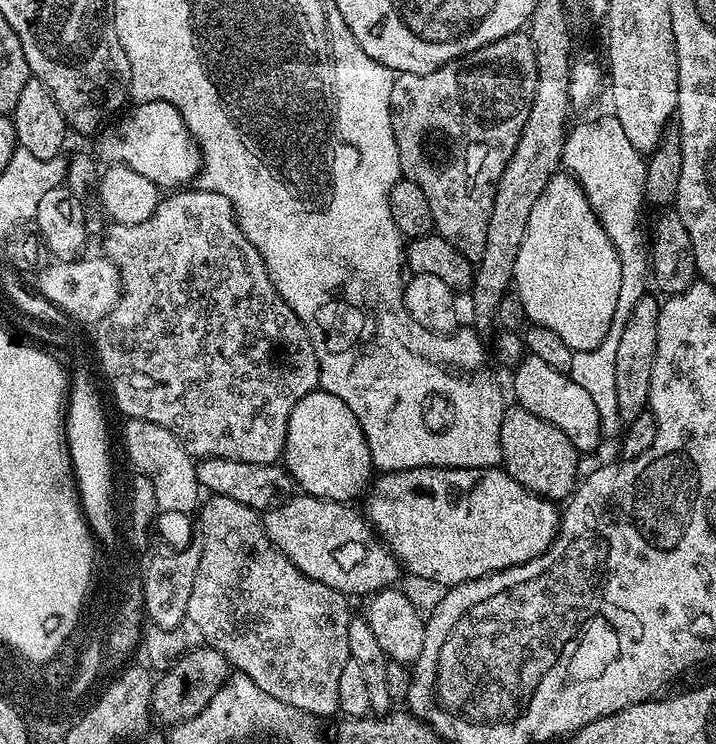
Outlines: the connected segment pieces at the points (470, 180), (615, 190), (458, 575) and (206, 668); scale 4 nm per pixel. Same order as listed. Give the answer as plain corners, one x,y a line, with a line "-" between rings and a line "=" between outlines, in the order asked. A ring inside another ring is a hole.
521,30
498,42
490,42
457,60
447,60
430,74
399,73
390,90
390,110
394,138
400,155
403,179
418,182
426,202
430,202
435,235
446,238
467,260
478,262
486,250
486,226
490,226
490,210
494,206
494,190
522,128
530,114
536,89
536,51
527,31
=
608,114
605,120
588,120
575,128
576,125
564,137
563,171
580,185
599,220
604,212
614,214
614,222
622,222
624,230
642,224
640,211
646,208
646,160
641,152
634,150
630,138
626,138
622,122
=
500,466
411,468
386,472
373,479
363,504
363,515
396,557
401,569
407,575
409,572
420,580
443,586
477,580
491,572
501,572
510,566
530,562
530,558
538,558
552,545
561,518
553,501
526,490
=
207,646
193,647
184,653
171,668
163,673
164,676
152,685
151,715
156,716
167,726
175,726
183,720
194,718
218,694
225,680
230,675
228,660
213,648

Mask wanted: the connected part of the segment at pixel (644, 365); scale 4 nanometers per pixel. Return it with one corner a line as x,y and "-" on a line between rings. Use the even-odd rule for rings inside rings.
651,295
640,296
638,306
630,310
630,318
626,318
626,326
622,326
618,354
614,354
614,390
618,394
618,414
624,422
638,418
638,414
642,414
648,408
650,374
658,346
658,314
661,306
661,301
655,295

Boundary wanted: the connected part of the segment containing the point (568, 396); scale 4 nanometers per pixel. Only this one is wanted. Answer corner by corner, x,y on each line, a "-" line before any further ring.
525,355
519,364
515,365
512,376
512,392
516,395
515,403
519,407
530,410
530,414
538,414
546,422
558,426
570,442
574,442
577,452
587,454
592,452
600,444
602,429
598,406
594,406
590,394
578,386
578,382
572,380
566,372
554,370
554,366
546,366
542,358

